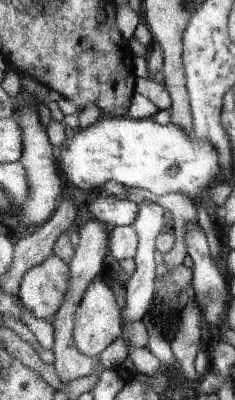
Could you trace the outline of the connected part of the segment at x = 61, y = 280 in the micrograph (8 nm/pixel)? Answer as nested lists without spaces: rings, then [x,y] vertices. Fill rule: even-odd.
[[[56,255],[32,267],[22,279],[17,297],[34,318],[53,321],[70,289],[70,269]]]

